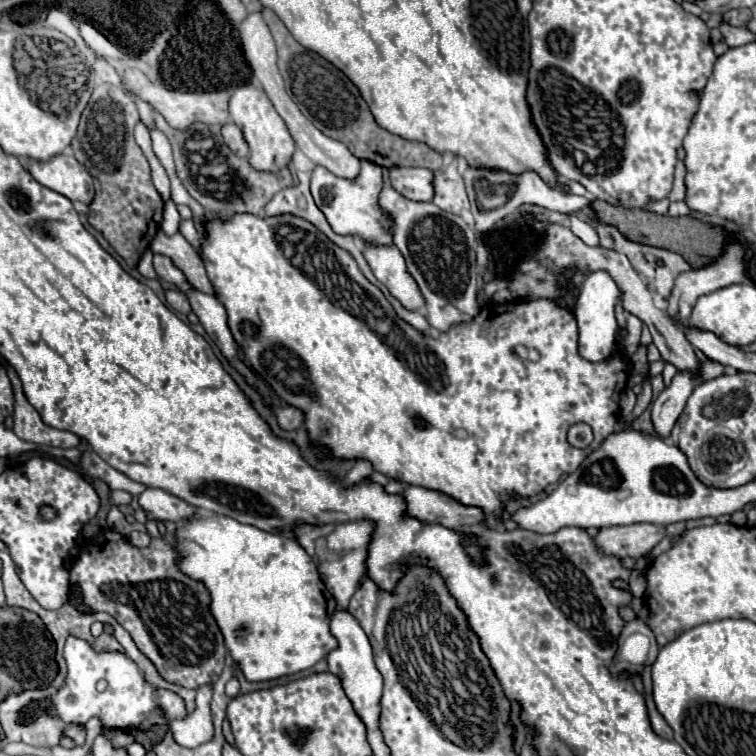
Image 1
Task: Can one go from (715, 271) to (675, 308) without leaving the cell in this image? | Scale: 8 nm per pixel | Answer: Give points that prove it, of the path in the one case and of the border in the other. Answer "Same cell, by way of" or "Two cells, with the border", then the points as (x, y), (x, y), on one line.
Same cell, by way of (695, 289), (677, 293), (674, 307)

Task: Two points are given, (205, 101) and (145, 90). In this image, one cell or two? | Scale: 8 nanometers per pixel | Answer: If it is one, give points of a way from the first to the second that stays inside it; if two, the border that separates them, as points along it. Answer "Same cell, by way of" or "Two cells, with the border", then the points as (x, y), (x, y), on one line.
Same cell, by way of (175, 103)

